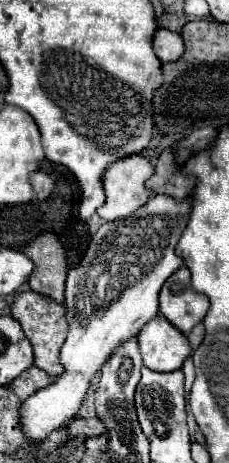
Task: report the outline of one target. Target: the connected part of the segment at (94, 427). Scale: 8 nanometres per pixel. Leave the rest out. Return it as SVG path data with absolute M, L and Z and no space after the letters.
M76 416L76 420L68 426L72 428L72 436L92 436L92 434L102 434L104 426L100 418L80 418Z

